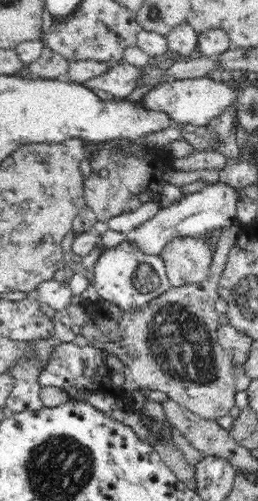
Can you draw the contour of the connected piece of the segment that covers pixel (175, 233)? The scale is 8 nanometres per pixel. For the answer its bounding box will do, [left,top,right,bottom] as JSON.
[125,183,241,256]

